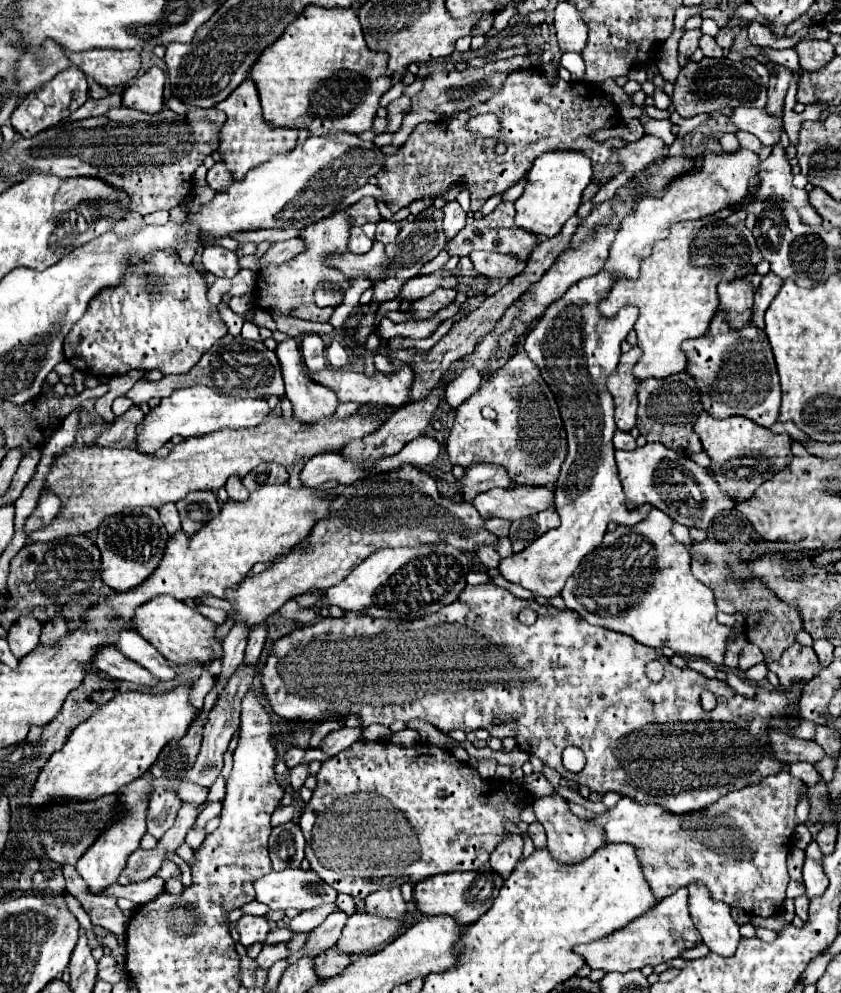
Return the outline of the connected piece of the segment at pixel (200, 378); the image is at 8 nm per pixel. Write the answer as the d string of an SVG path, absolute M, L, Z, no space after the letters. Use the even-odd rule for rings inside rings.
M224 336L200 358L200 362L190 372L164 376L158 382L138 380L124 396L130 398L134 404L142 404L142 402L148 402L150 398L166 398L174 390L190 388L196 384L208 386L214 392L220 392L224 396L230 394L230 396L238 396L238 398L256 398L258 394L262 394L266 398L268 396L284 398L284 380L282 380L280 364L278 364L278 358L274 356L274 352L264 348L262 342L252 342L242 336Z

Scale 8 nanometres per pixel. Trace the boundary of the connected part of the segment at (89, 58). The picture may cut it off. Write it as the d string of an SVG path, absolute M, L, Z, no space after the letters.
M94 48L78 54L68 54L88 78L102 86L120 86L130 82L140 70L140 56L136 50Z

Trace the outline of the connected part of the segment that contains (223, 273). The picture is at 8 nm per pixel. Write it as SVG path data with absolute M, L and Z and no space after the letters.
M206 246L202 254L202 264L206 272L220 278L232 278L240 270L238 256L232 250L226 250L222 246Z

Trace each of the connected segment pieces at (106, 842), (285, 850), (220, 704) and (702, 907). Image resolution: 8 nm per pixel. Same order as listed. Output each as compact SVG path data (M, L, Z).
M146 772L142 778L134 780L132 784L124 786L120 790L120 798L118 798L118 816L116 816L116 822L112 826L108 826L102 836L98 836L98 840L92 844L92 848L88 848L88 852L84 852L84 856L78 860L76 864L76 870L80 872L80 876L84 878L84 882L88 884L90 892L94 894L100 894L106 884L112 884L118 880L118 874L122 872L124 864L126 864L126 858L128 854L132 854L138 846L140 846L140 840L142 836L146 834L146 810L148 810L148 800L150 800L150 794L154 792L152 788L152 780L154 776L150 772Z
M286 822L272 830L270 858L274 870L300 868L300 862L304 860L304 834L296 824Z
M244 666L244 668L238 668L228 684L224 686L226 690L222 690L222 696L216 700L214 708L210 710L208 714L208 724L204 726L204 742L202 742L202 750L198 754L198 760L194 762L194 766L180 778L180 782L194 782L198 786L204 786L204 788L210 788L218 774L220 774L220 768L222 768L222 758L224 758L224 752L228 750L228 744L234 736L234 732L238 730L240 726L240 702L242 698L246 696L248 688L252 686L254 682L254 676L256 676L256 668L254 666Z
M692 882L686 888L690 916L702 936L702 942L724 958L732 956L740 942L740 932L738 924L730 916L730 906L712 900L708 888L700 882Z

